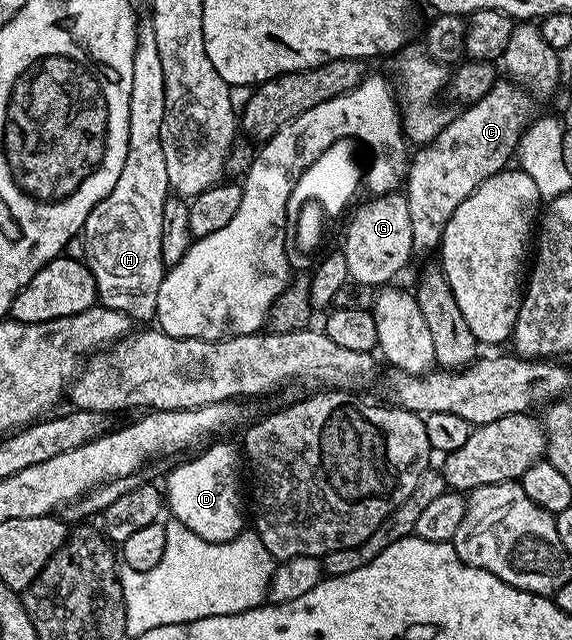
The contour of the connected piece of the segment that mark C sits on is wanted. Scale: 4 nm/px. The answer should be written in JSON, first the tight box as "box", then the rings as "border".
{"box":[405,79,532,250],"border":[[[507,79],[496,80],[489,95],[468,104],[463,117],[455,115],[434,141],[414,150],[405,178],[409,223],[413,226],[413,250],[438,250],[445,223],[449,223],[453,211],[457,211],[485,179],[508,168],[510,161],[507,160],[510,157],[512,160],[518,150],[519,139],[532,116],[531,104],[532,98],[518,84]]]}

